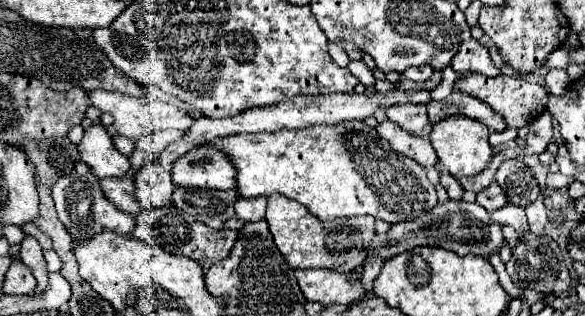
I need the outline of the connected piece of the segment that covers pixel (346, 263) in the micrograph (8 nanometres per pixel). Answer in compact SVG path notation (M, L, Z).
M272 193L268 197L268 209L266 209L266 221L270 225L270 233L274 237L274 243L278 251L284 255L288 265L292 269L318 269L318 267L330 267L336 271L350 271L362 265L362 261L368 255L368 243L372 241L372 235L376 235L374 229L374 217L364 219L346 219L346 223L336 225L336 229L324 229L324 223L320 219L312 217L304 205L280 195Z

